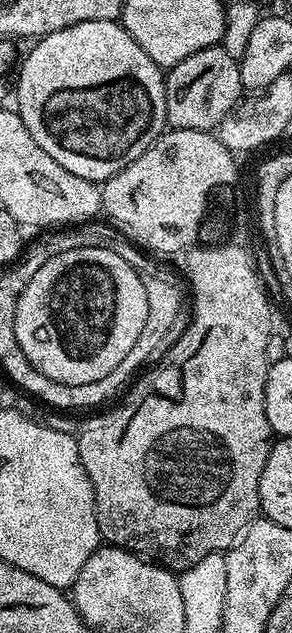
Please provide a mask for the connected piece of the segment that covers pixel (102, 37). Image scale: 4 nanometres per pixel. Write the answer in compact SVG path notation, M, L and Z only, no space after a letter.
M119 21L77 23L65 31L57 31L48 37L40 37L32 45L35 46L32 47L31 54L24 61L22 58L17 69L17 74L19 73L17 111L21 115L25 127L29 127L29 135L33 135L33 139L37 139L37 147L41 147L41 151L45 151L45 155L57 159L57 163L61 163L61 167L65 167L65 171L73 171L73 175L81 175L81 179L89 179L96 183L105 182L114 173L119 173L125 167L129 167L129 163L133 163L133 159L140 157L165 132L167 125L165 87L167 83L164 70L160 69L157 63L153 63L153 59L149 59L149 55L145 55L145 51L141 51L141 47L137 47L135 40L124 31Z

